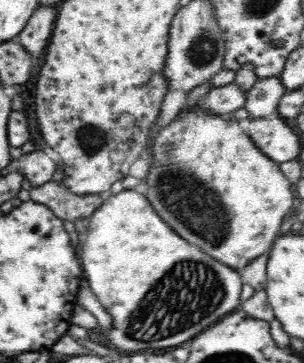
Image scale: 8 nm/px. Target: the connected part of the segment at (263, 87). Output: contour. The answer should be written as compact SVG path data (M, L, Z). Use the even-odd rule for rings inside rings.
M279 76L259 78L255 86L248 91L245 108L253 118L276 115L279 101L286 92L288 90Z

